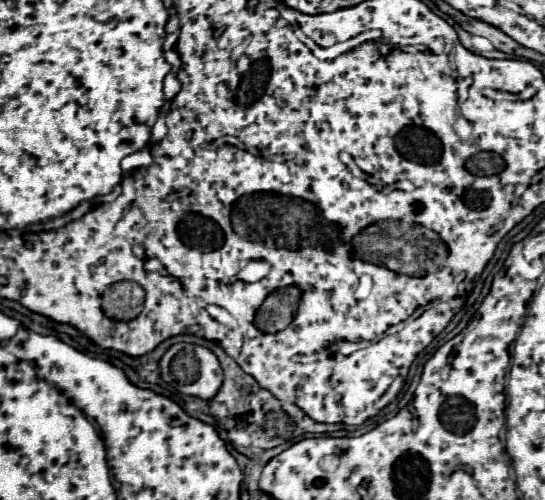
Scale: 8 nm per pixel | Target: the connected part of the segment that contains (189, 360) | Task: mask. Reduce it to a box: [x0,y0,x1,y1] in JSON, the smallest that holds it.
[159,342,223,400]

